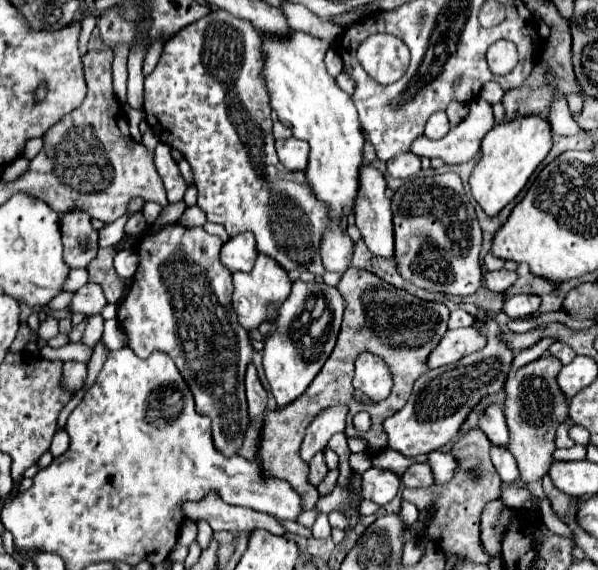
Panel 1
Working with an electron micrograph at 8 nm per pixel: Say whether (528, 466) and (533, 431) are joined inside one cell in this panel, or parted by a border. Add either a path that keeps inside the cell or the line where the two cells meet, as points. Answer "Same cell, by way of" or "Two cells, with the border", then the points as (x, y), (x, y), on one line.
Same cell, by way of (528, 449)

